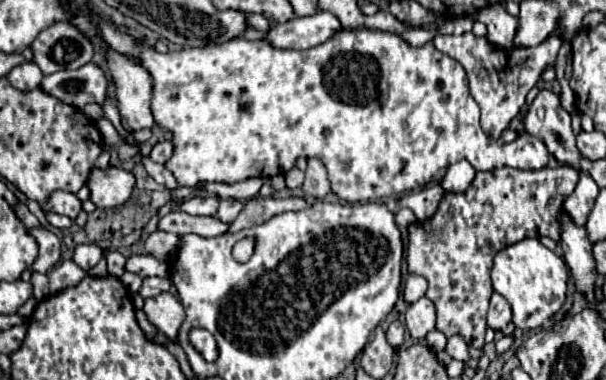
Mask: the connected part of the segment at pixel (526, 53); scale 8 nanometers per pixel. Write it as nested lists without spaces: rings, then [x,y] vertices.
[[[467,32],[461,36],[441,36],[433,40],[433,44],[437,50],[451,56],[465,68],[471,96],[481,108],[481,128],[491,138],[499,138],[501,132],[509,128],[509,122],[519,114],[529,90],[541,80],[541,74],[547,68],[555,66],[555,58],[561,48],[561,38],[549,36],[533,48],[499,48],[491,44],[487,36],[475,36],[473,32]]]

